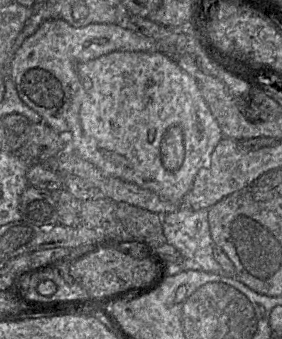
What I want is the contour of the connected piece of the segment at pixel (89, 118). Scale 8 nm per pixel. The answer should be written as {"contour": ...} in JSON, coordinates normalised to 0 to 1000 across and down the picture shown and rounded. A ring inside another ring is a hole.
{"contour":[[[408,150],[344,174],[277,189],[273,215],[284,254],[238,330],[238,363],[248,381],[238,398],[245,431],[287,466],[330,484],[372,513],[525,558],[571,587],[617,605],[642,605],[652,578],[681,555],[702,504],[745,475],[766,431],[794,407],[784,378],[716,283],[691,233],[645,206],[613,174],[571,153]]]}

